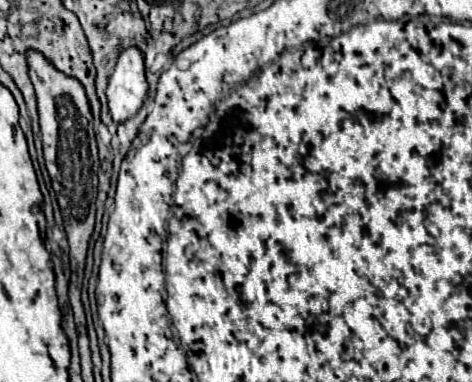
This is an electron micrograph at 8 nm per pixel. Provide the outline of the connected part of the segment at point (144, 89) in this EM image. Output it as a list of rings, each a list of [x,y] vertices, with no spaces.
[[[128,47],[120,53],[106,93],[110,113],[116,121],[130,119],[142,107],[148,93],[148,81],[144,53],[138,47]]]

